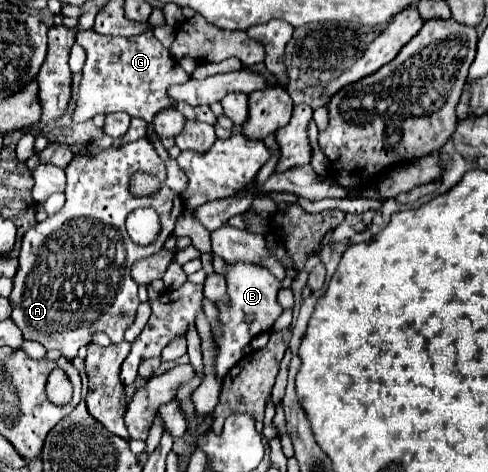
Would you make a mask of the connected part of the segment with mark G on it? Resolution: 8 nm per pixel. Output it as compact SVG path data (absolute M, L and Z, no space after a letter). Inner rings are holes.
M152 28L130 38L102 36L94 30L80 30L76 34L76 42L86 50L86 64L82 70L76 108L72 112L74 124L86 122L96 114L126 112L130 116L144 118L148 122L148 130L152 132L152 118L156 112L174 104L166 96L166 90L171 85L190 80L178 62L174 62L172 54L154 38Z

